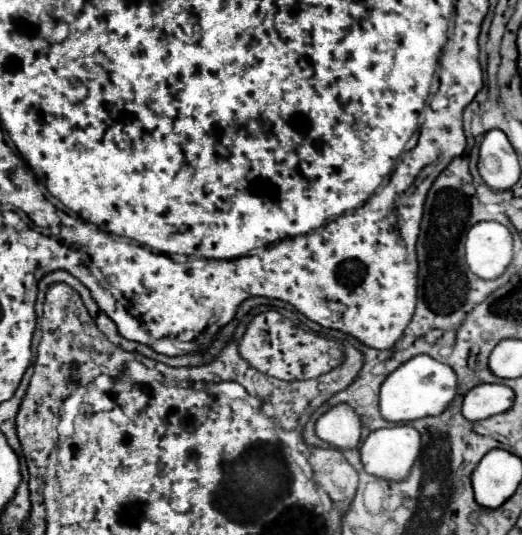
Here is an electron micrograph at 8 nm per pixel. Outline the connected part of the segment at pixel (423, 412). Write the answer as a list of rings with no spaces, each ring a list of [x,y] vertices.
[[[419,354],[403,362],[395,372],[387,376],[379,394],[381,416],[389,422],[409,422],[427,416],[439,416],[457,394],[457,374],[451,366],[437,362],[427,354]]]

